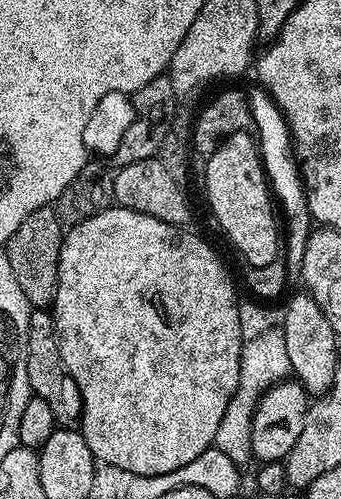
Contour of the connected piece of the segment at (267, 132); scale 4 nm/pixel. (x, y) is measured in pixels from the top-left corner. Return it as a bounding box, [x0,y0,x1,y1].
[249,87,314,286]

